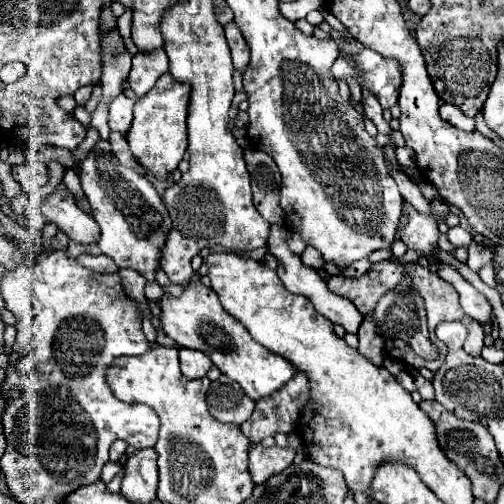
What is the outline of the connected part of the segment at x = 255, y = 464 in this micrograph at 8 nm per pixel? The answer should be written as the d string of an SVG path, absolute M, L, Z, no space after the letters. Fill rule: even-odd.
M260 443L250 447L250 473L256 485L268 481L272 475L292 465L296 451L284 447L262 447Z

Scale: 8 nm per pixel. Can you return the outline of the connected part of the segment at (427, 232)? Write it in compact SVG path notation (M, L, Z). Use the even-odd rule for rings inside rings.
M404 203L402 213L408 215L408 221L402 231L402 241L408 245L408 249L414 249L424 257L434 255L434 247L440 235L436 219L432 215L418 213L408 203Z

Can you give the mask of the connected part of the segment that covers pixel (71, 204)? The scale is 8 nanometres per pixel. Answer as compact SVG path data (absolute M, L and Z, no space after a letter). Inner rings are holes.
M56 189L44 197L40 203L40 213L48 223L58 225L78 243L96 243L100 237L98 223L76 205L74 195L68 189Z

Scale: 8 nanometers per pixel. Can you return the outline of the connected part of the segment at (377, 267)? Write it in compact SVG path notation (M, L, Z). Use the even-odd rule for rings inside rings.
M394 257L374 263L362 277L338 277L336 283L336 295L350 299L366 317L372 309L376 309L378 299L384 295L378 289L384 289L384 285L394 285Z

